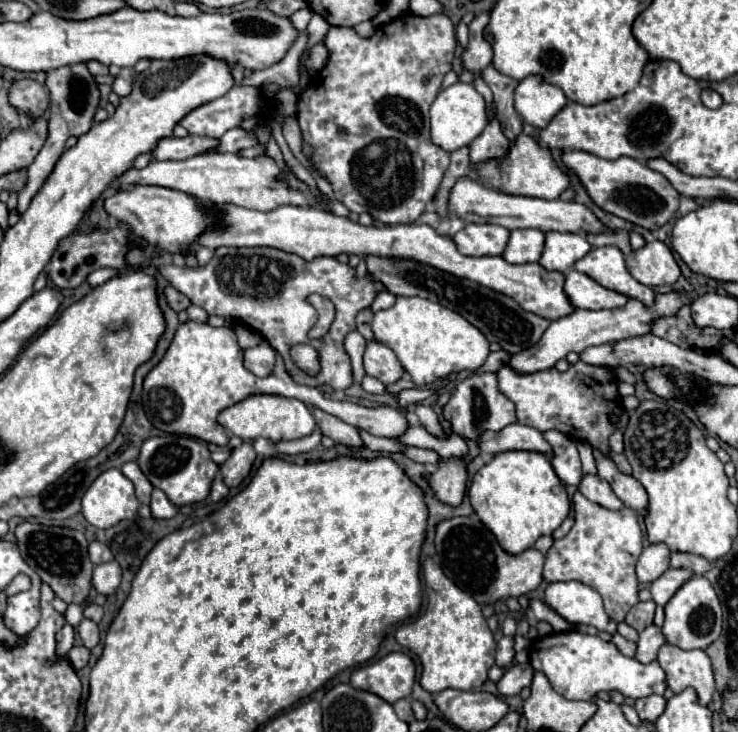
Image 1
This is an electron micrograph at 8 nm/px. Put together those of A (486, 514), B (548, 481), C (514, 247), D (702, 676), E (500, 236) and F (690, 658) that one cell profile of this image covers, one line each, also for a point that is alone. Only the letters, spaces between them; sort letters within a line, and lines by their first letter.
A B
C
D F
E

